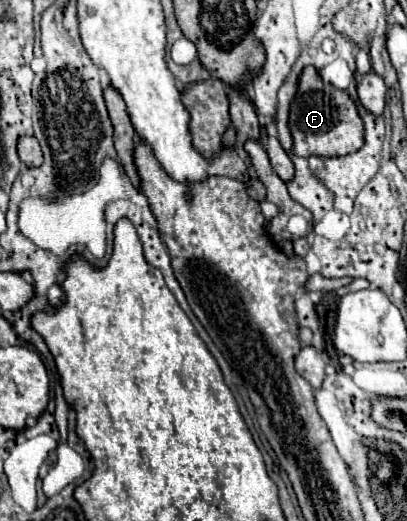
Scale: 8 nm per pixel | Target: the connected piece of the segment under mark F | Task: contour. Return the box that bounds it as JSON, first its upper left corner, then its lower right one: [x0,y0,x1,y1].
[290,66,364,156]

